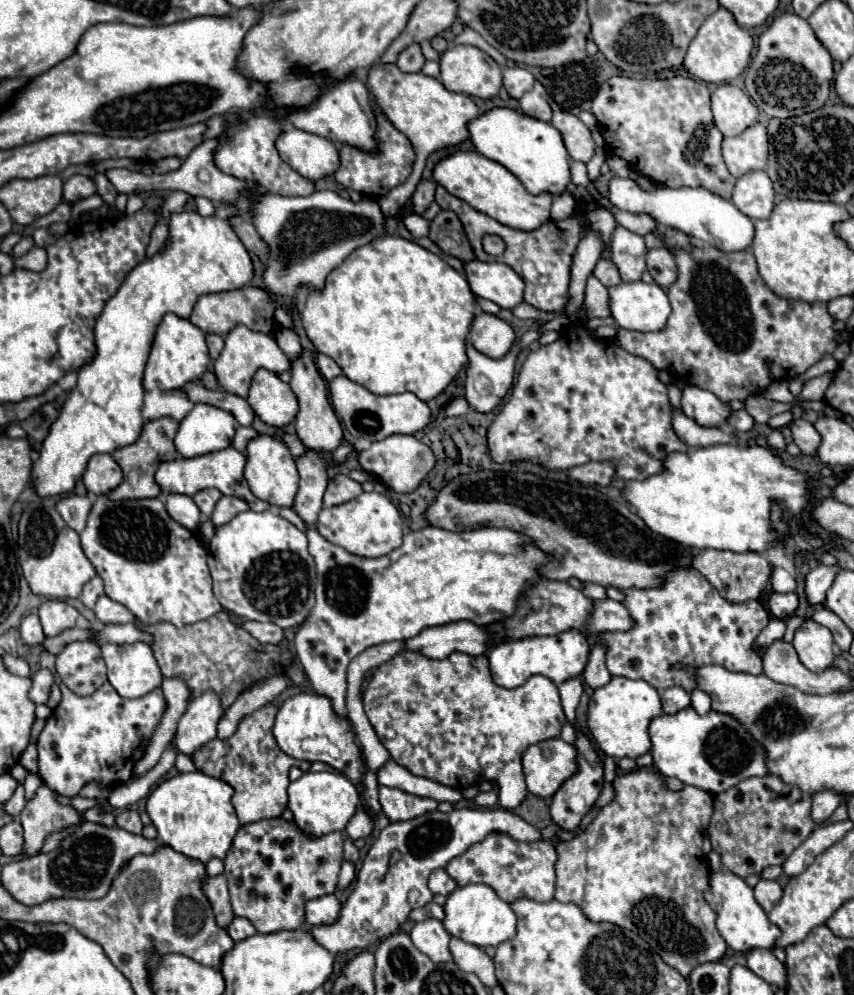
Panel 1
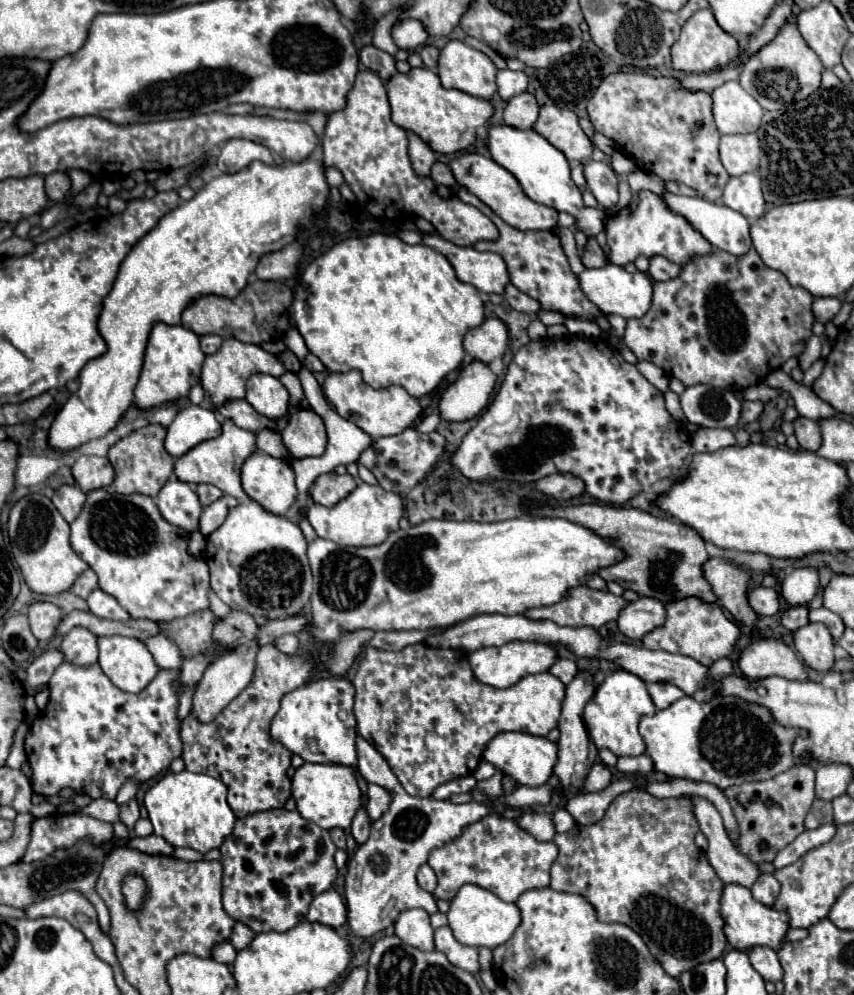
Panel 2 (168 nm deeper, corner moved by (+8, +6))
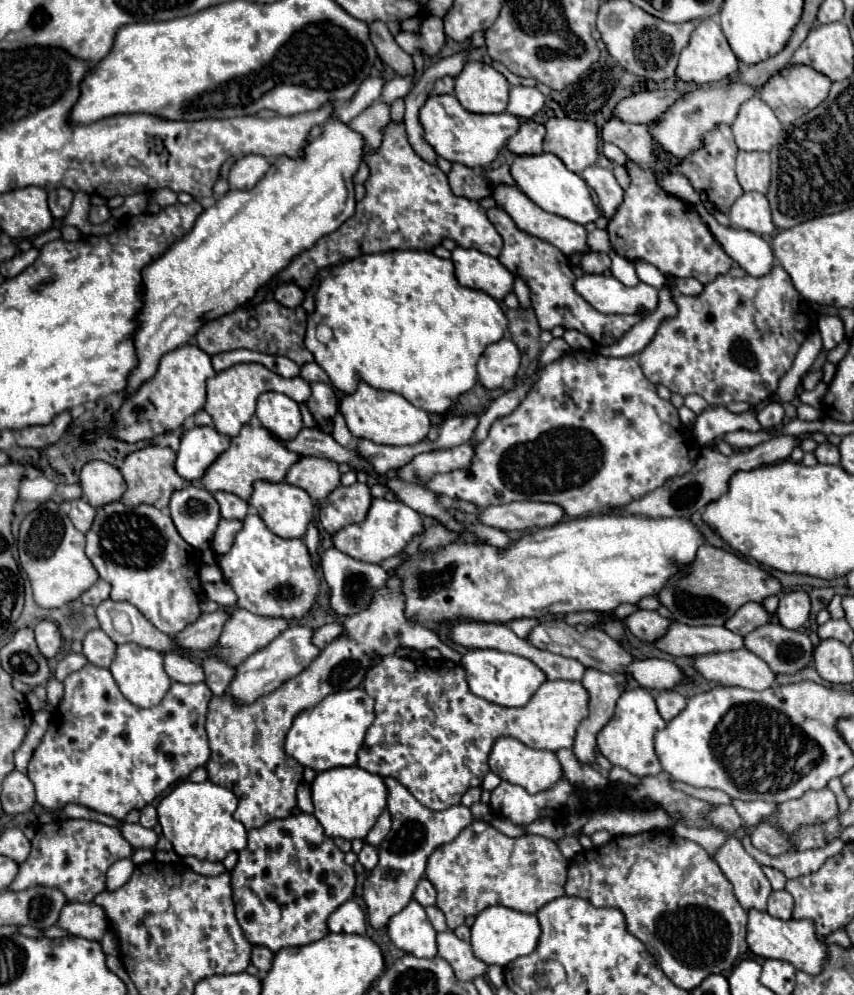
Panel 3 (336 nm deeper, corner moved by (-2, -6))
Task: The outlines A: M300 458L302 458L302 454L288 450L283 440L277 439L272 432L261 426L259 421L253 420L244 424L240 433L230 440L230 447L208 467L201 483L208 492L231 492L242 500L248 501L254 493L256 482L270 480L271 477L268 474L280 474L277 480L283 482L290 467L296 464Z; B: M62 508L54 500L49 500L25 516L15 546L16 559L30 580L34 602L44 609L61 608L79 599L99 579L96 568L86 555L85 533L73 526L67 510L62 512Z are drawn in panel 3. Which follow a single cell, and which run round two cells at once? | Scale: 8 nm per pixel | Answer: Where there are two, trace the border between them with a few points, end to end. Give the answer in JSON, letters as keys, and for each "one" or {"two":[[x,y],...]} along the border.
{"A":"one","B":"one"}

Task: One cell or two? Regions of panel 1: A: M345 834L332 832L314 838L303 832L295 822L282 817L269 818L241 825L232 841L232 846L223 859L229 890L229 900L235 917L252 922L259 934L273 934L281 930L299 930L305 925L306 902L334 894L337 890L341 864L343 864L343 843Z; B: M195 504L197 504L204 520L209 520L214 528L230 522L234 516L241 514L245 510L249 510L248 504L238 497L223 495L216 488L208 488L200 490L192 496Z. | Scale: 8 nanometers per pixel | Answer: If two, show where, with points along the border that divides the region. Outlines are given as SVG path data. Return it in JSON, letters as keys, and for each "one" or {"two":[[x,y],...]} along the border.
{"A":"one","B":{"two":[[223,495],[215,503],[209,519]]}}

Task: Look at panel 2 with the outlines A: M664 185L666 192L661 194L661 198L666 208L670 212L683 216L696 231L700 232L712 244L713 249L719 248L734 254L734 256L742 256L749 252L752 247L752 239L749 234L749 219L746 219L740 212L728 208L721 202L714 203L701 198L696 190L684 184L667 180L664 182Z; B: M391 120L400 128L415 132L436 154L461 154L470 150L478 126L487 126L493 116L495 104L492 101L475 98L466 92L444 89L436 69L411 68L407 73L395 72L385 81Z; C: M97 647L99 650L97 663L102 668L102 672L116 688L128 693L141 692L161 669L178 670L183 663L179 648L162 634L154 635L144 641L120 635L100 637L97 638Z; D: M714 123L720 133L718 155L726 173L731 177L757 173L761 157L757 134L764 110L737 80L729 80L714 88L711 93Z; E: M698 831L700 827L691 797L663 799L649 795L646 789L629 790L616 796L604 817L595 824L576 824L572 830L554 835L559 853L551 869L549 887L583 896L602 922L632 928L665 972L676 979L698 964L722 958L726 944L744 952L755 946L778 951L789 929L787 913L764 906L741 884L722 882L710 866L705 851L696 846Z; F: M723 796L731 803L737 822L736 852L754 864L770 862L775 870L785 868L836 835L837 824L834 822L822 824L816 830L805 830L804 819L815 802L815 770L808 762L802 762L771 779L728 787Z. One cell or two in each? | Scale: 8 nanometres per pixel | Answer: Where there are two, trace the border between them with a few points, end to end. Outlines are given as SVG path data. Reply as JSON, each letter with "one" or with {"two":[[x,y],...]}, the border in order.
{"A":{"two":[[666,192],[671,191],[673,193],[699,197]]},"B":"one","C":{"two":[[144,641],[143,644],[160,669]]},"D":{"two":[[754,133],[737,133],[721,135]]},"E":{"two":[[725,884],[722,887],[718,900],[718,912],[723,922],[721,930],[727,943]]},"F":{"two":[[805,830],[788,843],[773,858],[771,863]]}}

